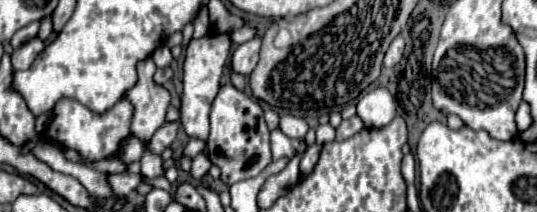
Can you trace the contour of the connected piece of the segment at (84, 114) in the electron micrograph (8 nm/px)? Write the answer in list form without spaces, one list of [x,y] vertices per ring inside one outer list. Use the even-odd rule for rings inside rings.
[[[62,98],[62,100],[58,100],[54,104],[52,120],[46,126],[46,130],[42,132],[42,138],[44,138],[44,142],[56,142],[56,144],[60,144],[64,148],[76,150],[84,158],[86,164],[92,164],[92,162],[98,162],[98,160],[118,156],[124,140],[132,134],[130,132],[132,116],[134,116],[134,106],[128,102],[128,98],[120,98],[104,114],[96,114],[96,112],[88,110],[86,106],[82,106],[76,100]]]

